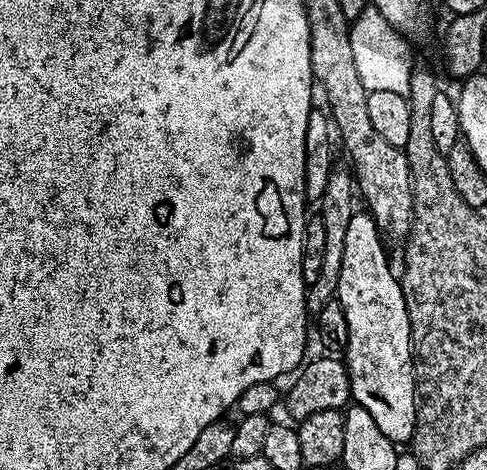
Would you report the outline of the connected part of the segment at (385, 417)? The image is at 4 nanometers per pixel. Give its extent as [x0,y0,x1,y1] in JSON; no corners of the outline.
[335,210,416,445]

